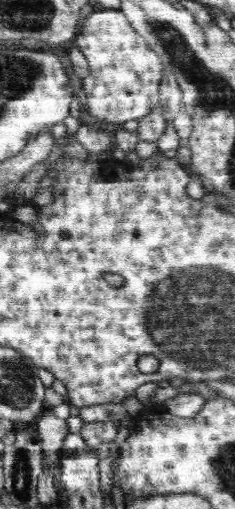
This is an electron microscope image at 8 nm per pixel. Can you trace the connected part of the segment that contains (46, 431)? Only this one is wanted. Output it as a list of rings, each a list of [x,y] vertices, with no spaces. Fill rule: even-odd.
[[[48,406],[42,414],[36,421],[36,426],[43,445],[43,456],[47,461],[59,463],[66,454],[63,451],[63,441],[69,433],[67,421],[55,417],[52,408]]]

